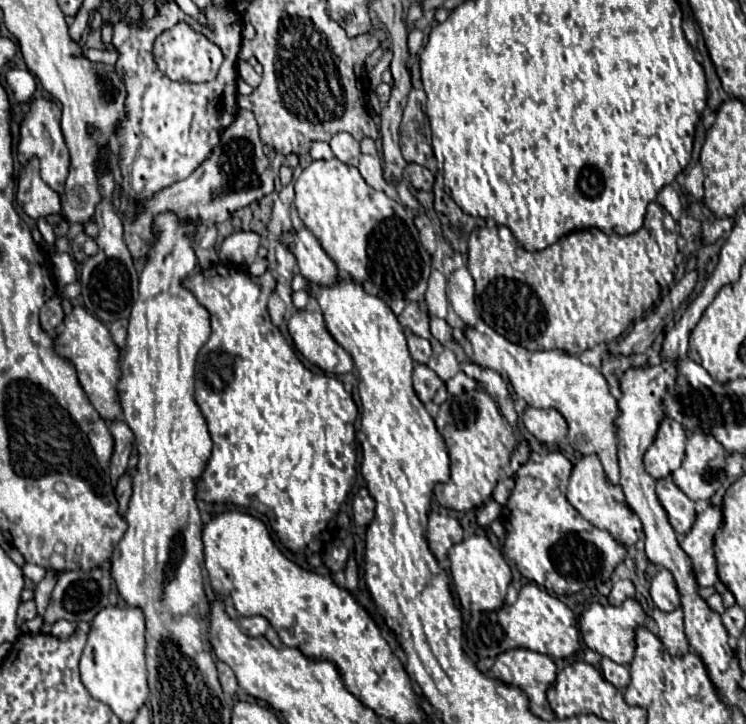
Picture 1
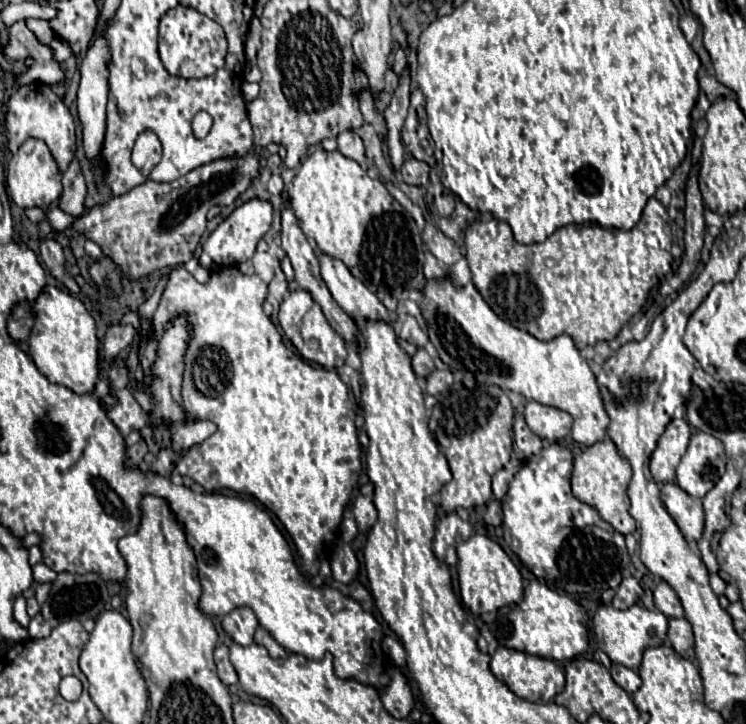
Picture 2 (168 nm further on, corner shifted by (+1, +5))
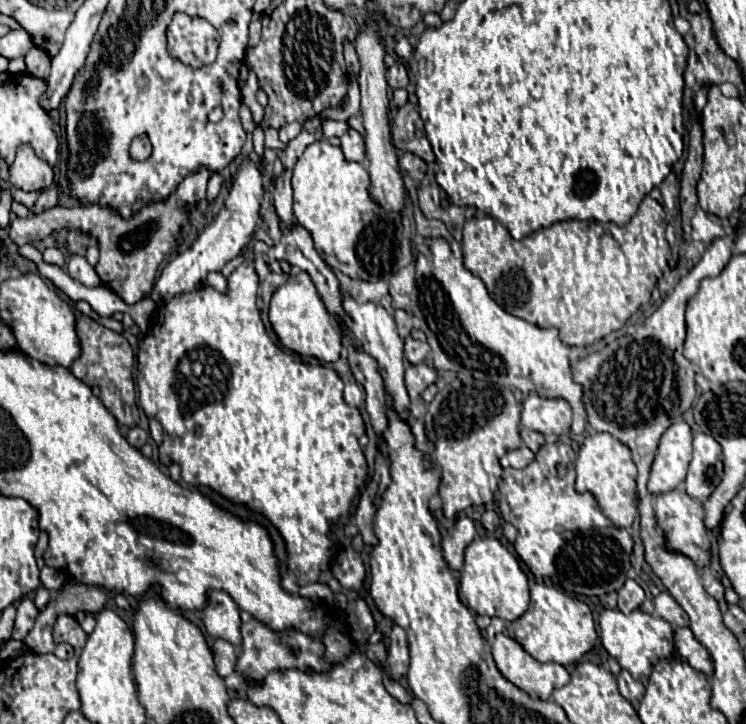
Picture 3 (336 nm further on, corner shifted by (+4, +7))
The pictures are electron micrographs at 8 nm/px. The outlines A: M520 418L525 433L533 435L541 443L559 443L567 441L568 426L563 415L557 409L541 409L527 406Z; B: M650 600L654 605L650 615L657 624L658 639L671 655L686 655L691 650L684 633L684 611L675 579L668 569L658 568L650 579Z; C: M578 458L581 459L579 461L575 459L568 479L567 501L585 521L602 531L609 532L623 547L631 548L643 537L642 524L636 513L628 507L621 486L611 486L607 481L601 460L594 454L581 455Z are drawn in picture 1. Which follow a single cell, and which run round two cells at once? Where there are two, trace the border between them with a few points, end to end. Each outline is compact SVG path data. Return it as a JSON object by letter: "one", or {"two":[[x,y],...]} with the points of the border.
{"A":"one","B":{"two":[[654,606],[656,605],[665,611],[670,611],[679,606]]},"C":"one"}

